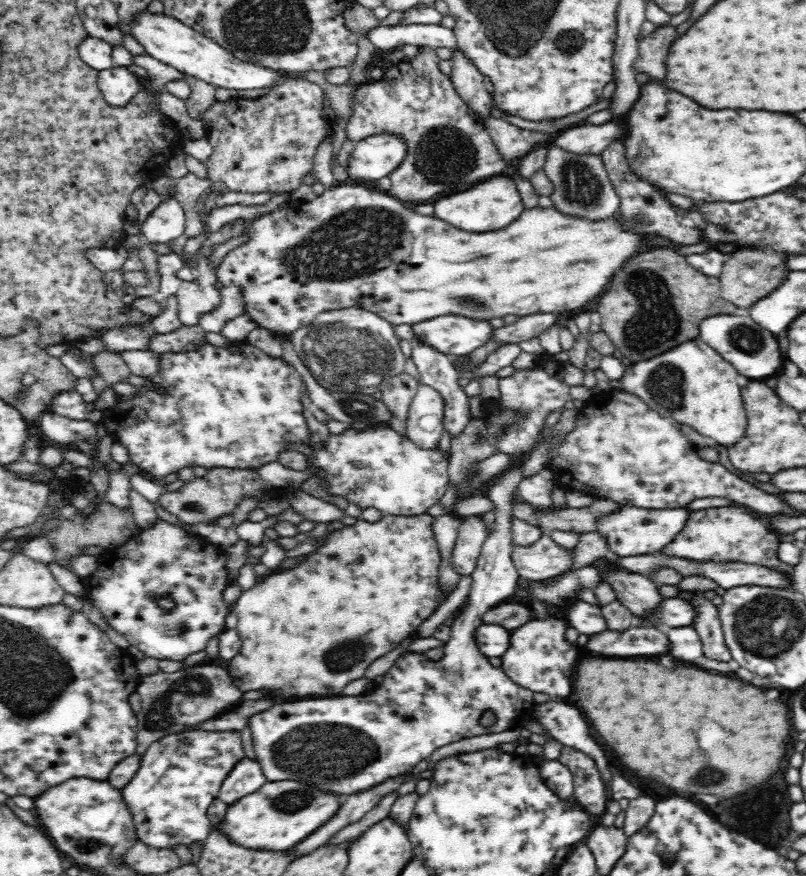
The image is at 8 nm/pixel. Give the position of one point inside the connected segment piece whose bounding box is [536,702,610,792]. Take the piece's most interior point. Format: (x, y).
(564, 723)

